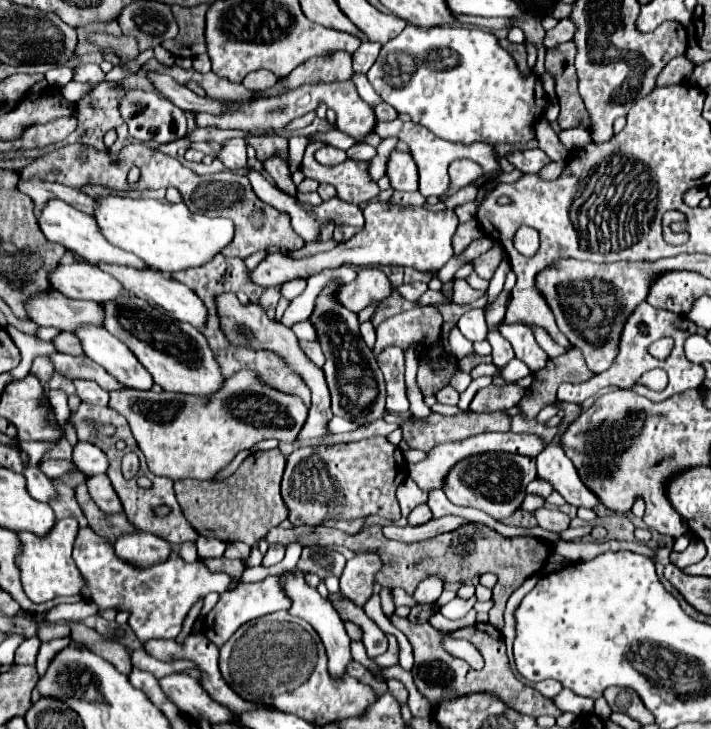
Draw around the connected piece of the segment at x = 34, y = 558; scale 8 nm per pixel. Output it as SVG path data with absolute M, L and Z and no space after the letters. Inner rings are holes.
M68 517L62 521L56 521L56 525L46 535L34 535L28 531L20 531L20 553L16 557L16 565L20 569L20 579L24 593L34 603L44 603L60 595L78 595L82 593L82 575L78 573L78 567L72 559L72 547L74 537L78 533L76 519Z

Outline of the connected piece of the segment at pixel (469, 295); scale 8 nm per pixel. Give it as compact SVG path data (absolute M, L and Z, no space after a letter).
M464 279L454 281L454 297L452 297L452 303L464 305L464 303L472 303L472 301L476 301L480 297L484 297L484 291L472 289Z

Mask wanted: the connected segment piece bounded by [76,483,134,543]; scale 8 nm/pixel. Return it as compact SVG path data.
M80 483L76 487L76 501L84 513L84 517L88 519L88 525L96 531L102 533L102 537L110 537L110 541L114 543L118 533L128 533L130 529L134 529L134 525L128 523L124 513L104 513L96 507L96 503L90 499L86 483Z

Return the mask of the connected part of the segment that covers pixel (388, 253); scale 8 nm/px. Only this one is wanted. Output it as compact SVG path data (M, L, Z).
M374 201L364 207L366 225L360 233L356 233L350 241L339 244L326 253L318 253L306 259L290 259L284 253L266 255L252 271L252 283L260 287L272 287L296 277L310 277L322 269L334 269L343 264L356 266L398 265L412 267L416 271L438 271L442 269L454 255L452 251L452 235L458 227L458 217L452 209L434 213L422 207L398 207L390 201Z

